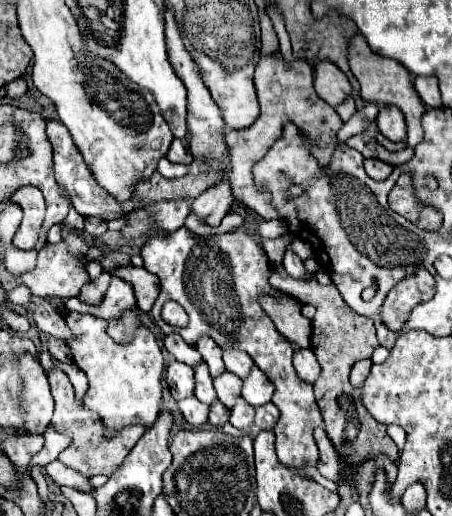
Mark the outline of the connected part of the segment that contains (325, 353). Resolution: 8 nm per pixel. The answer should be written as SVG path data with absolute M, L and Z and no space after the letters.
M276 266L270 276L270 286L296 298L302 304L312 304L316 308L316 316L312 320L312 348L318 356L318 362L322 366L322 372L318 380L314 382L314 396L316 404L324 416L324 426L328 432L328 438L336 446L342 458L346 458L350 464L360 464L368 456L378 456L386 452L392 460L398 460L398 448L394 440L386 434L386 426L370 418L366 414L366 408L362 406L358 398L358 390L348 382L350 368L354 362L372 356L374 348L378 346L374 322L370 318L356 314L338 294L338 288L334 284L322 286L314 276L308 278L292 278L286 274L282 266Z

